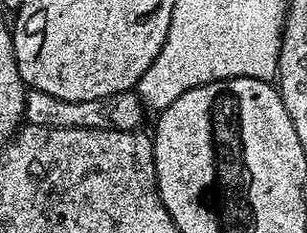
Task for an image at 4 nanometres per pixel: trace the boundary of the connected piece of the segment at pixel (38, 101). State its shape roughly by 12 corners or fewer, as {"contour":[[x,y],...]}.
{"contour":[[29,89],[24,122],[38,128],[140,130],[135,89],[62,100]]}

